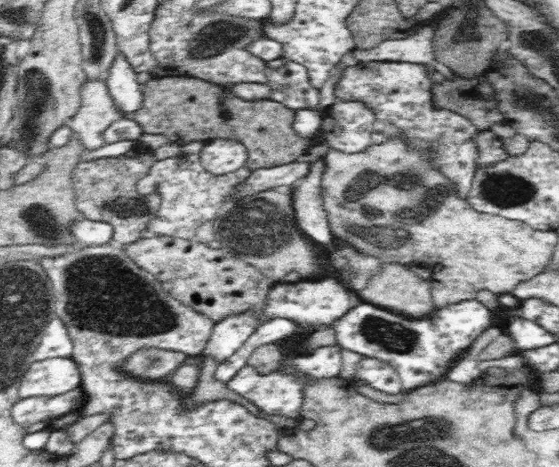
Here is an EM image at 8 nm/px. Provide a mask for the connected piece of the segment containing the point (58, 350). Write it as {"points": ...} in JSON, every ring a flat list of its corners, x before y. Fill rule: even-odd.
{"points":[[53,318,47,328,43,330,43,336,37,338,37,348,33,352,35,362,37,360,55,360,55,358,71,358,73,356,73,342,71,334,65,328,61,318]]}

